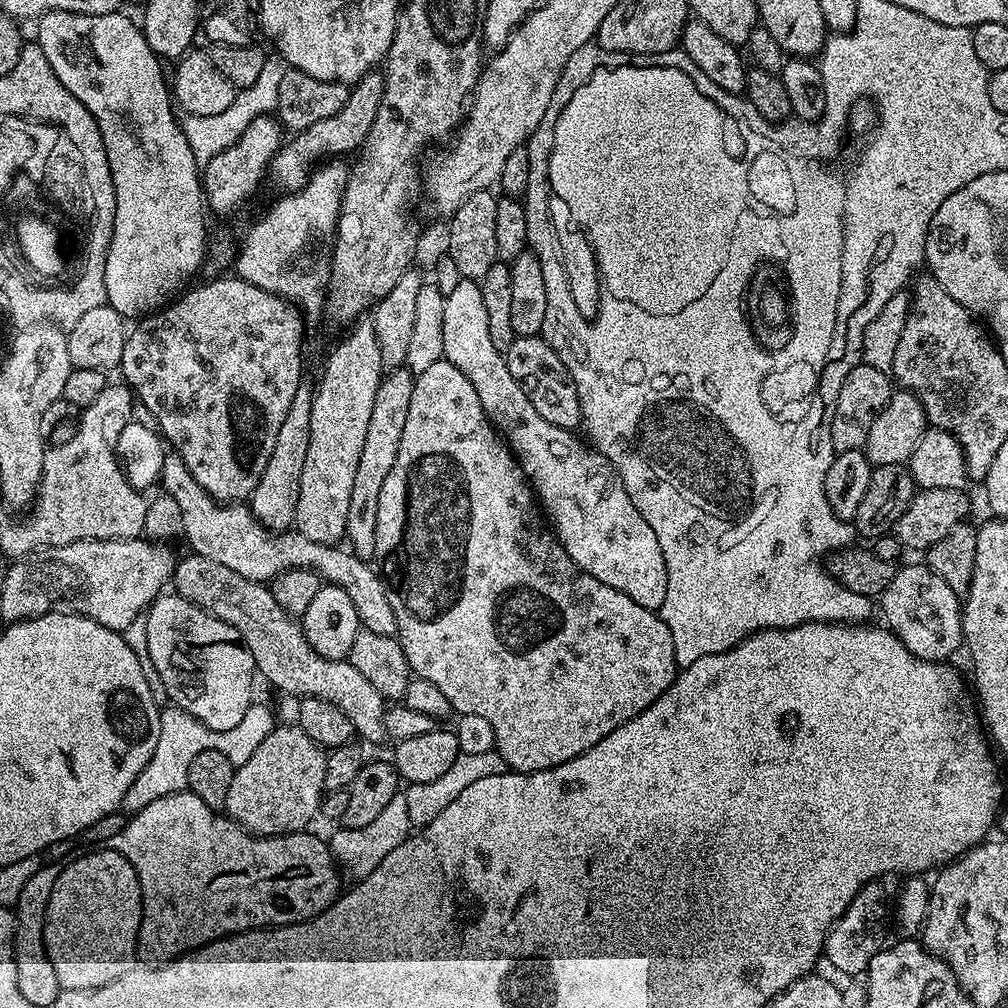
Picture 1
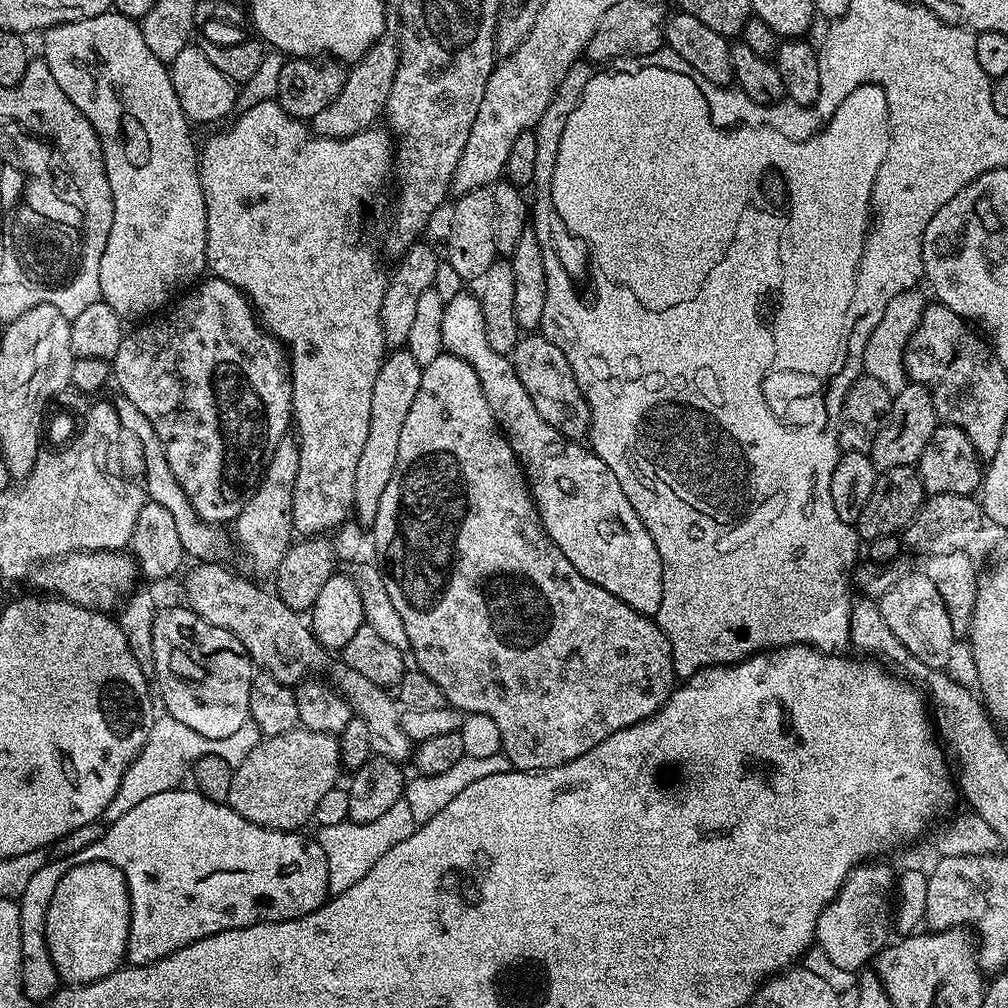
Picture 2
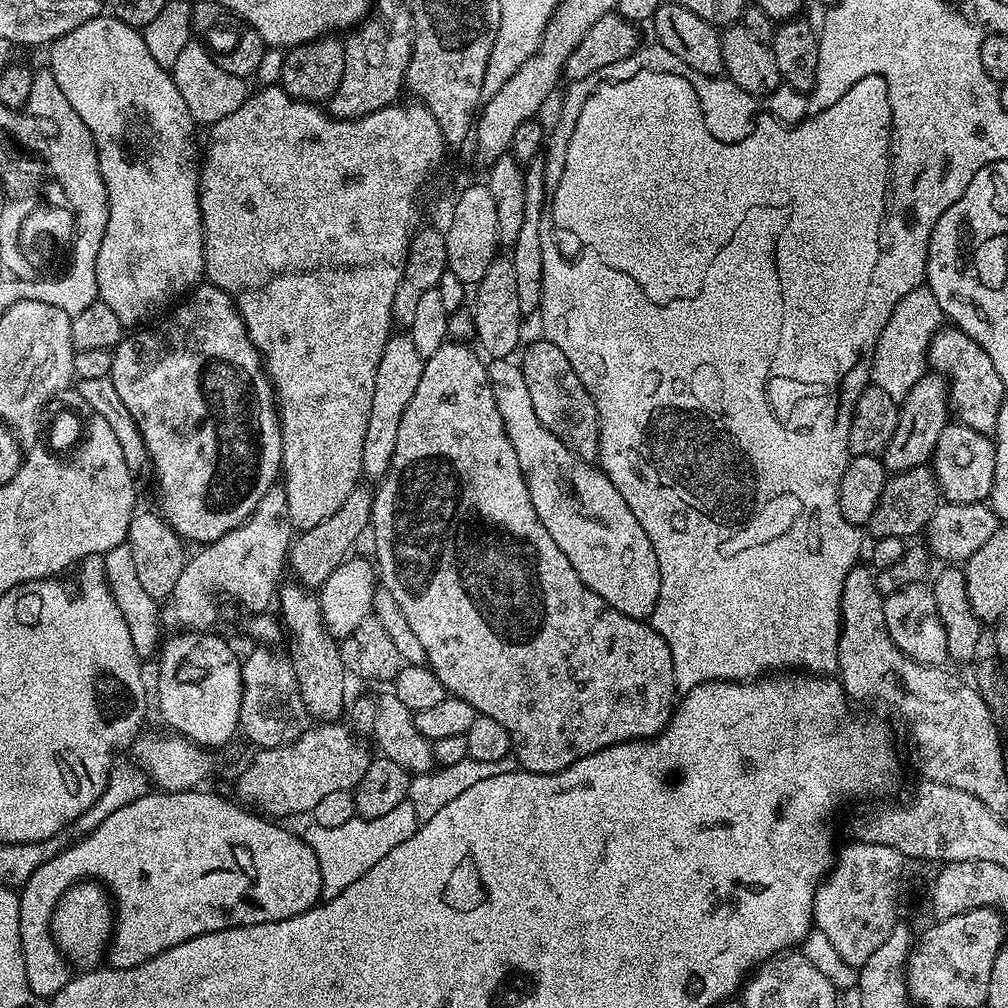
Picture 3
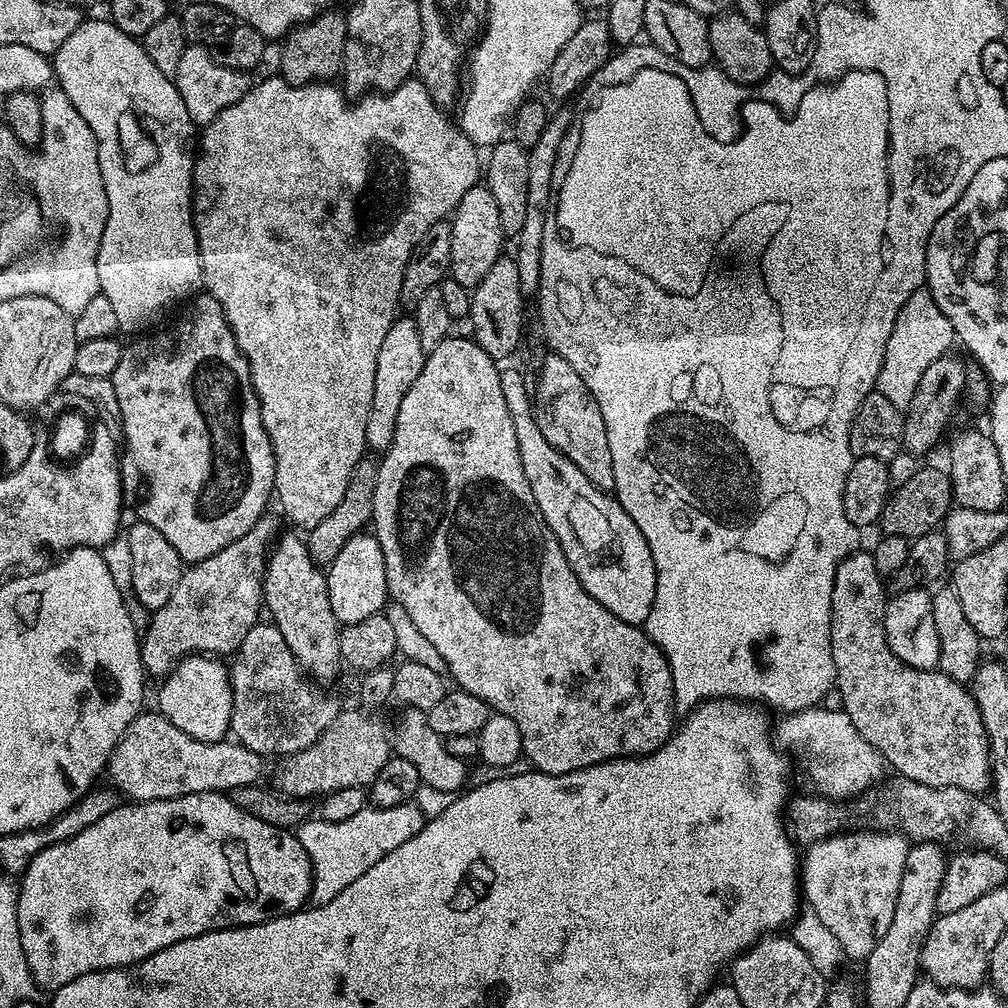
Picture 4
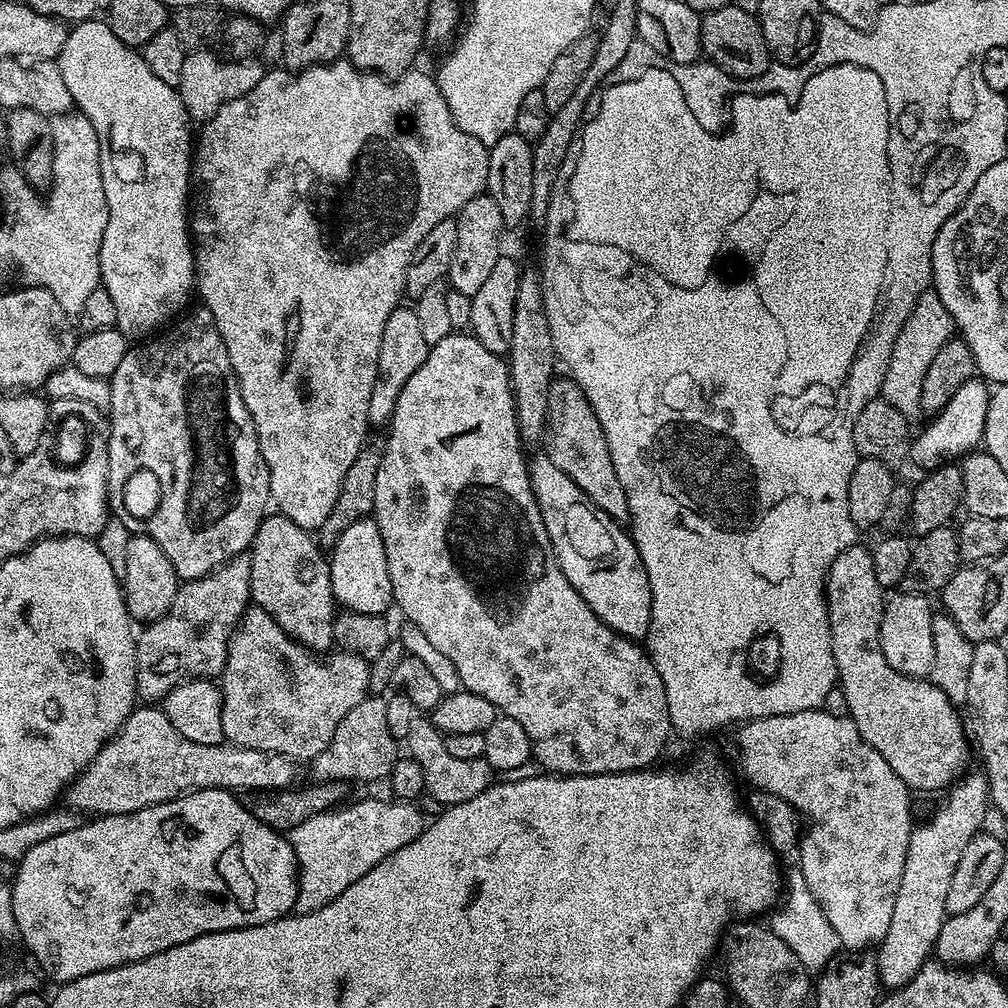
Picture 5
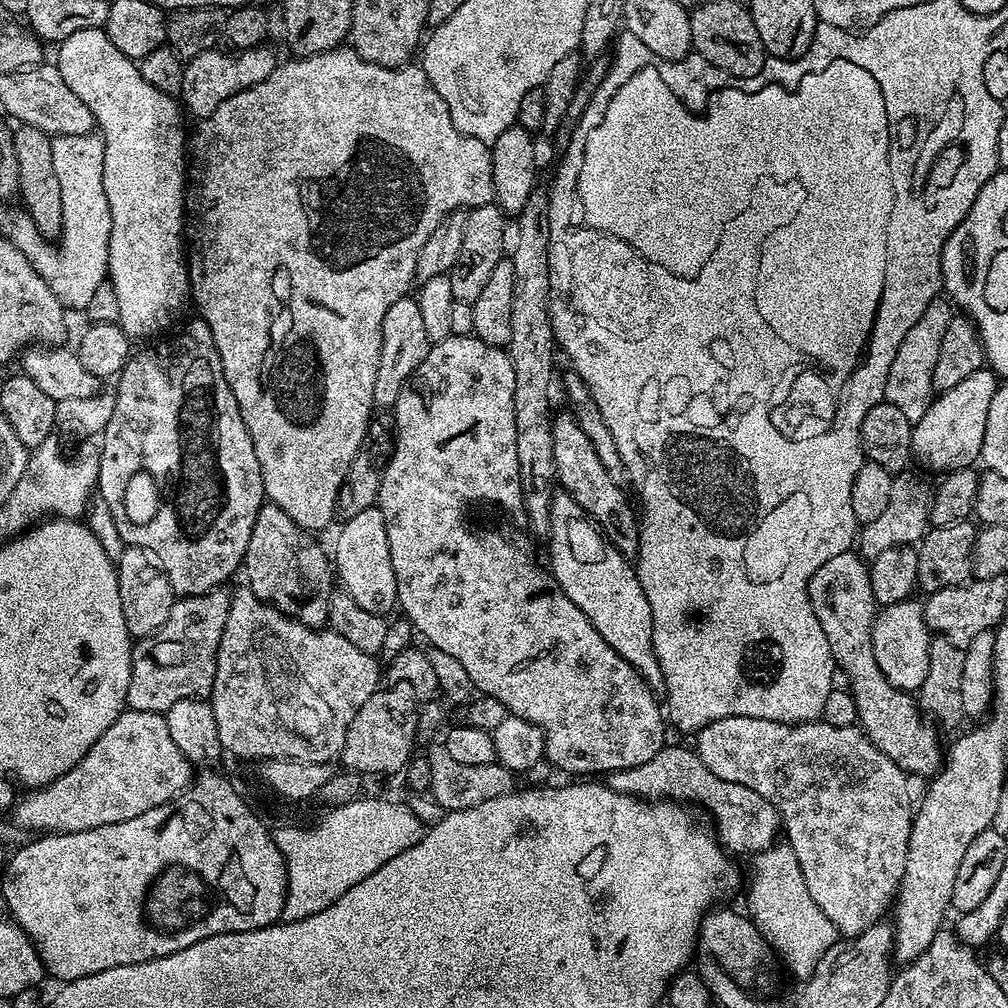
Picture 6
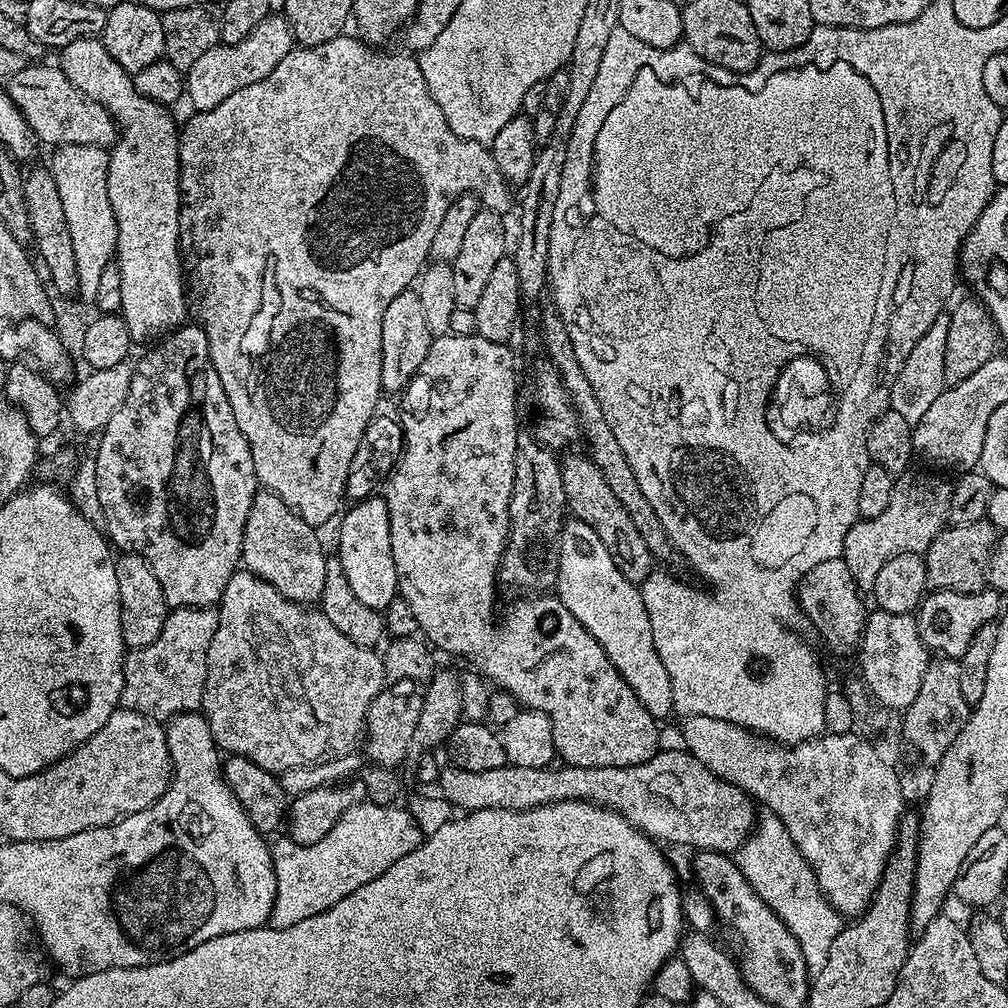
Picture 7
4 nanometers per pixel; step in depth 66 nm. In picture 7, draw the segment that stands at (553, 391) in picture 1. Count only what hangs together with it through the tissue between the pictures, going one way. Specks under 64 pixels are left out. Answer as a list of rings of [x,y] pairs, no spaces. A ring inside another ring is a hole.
[[[587,455],[563,457],[560,469],[562,470],[562,486],[566,490],[567,511],[575,519],[586,522],[598,538],[602,538],[602,546],[610,550],[614,558],[614,566],[626,574],[632,584],[643,585],[644,581],[654,571],[654,561],[646,542],[642,542],[642,534],[638,534],[634,522],[630,522],[630,514],[622,507],[622,502],[614,498],[610,486],[606,486],[606,478],[602,478],[602,470]]]

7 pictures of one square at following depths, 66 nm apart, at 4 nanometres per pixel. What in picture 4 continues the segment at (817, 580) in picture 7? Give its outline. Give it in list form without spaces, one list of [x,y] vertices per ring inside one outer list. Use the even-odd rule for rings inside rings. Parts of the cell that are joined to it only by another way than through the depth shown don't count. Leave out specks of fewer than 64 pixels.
[[[857,550],[851,552],[838,566],[838,574],[834,574],[834,594],[832,595],[832,625],[830,626],[830,646],[832,647],[832,657],[834,658],[834,670],[836,671],[835,689],[841,694],[841,709],[854,722],[854,730],[874,746],[874,750],[880,755],[889,769],[893,768],[896,776],[905,776],[914,782],[922,782],[922,786],[934,786],[935,788],[957,788],[966,790],[973,794],[984,794],[989,791],[992,783],[992,763],[990,762],[990,750],[988,749],[988,735],[982,726],[982,714],[978,714],[978,706],[974,702],[971,691],[965,685],[950,678],[946,673],[939,670],[929,670],[927,668],[915,668],[906,666],[890,650],[886,642],[886,626],[884,625],[884,606],[886,595],[884,596],[884,584],[878,566],[874,566],[874,558],[871,551]]]

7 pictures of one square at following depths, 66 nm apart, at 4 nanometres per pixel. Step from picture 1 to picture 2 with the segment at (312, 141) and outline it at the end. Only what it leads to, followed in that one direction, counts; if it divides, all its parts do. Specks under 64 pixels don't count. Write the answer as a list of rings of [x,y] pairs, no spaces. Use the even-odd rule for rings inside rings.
[[[388,38],[377,40],[360,60],[347,69],[348,77],[342,86],[342,94],[338,94],[338,98],[334,98],[326,110],[314,114],[310,121],[311,131],[318,136],[353,136],[373,127],[379,121],[376,119],[384,116],[384,107],[390,98],[390,86],[394,86],[399,57],[400,49],[393,41],[391,44]]]

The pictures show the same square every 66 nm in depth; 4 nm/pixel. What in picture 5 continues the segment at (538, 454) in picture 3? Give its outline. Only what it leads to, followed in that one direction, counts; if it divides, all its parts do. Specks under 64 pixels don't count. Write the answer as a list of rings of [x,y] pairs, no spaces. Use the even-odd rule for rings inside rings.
[[[540,454],[536,461],[529,463],[528,477],[552,543],[552,555],[570,586],[574,586],[586,606],[590,606],[610,630],[628,640],[643,641],[652,617],[652,595],[631,535],[625,529],[623,532],[617,521],[589,504],[588,495],[558,470],[547,454]]]

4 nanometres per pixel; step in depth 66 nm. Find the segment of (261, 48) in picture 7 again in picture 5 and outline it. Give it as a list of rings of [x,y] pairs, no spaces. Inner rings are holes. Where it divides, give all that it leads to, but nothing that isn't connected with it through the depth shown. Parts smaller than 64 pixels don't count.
[[[189,51],[182,62],[182,82],[178,91],[193,121],[207,122],[218,114],[222,106],[226,106],[226,102],[234,102],[234,98],[242,98],[242,94],[254,90],[254,86],[262,82],[266,71],[265,65],[259,59],[230,60],[219,55],[216,57],[208,51]]]

